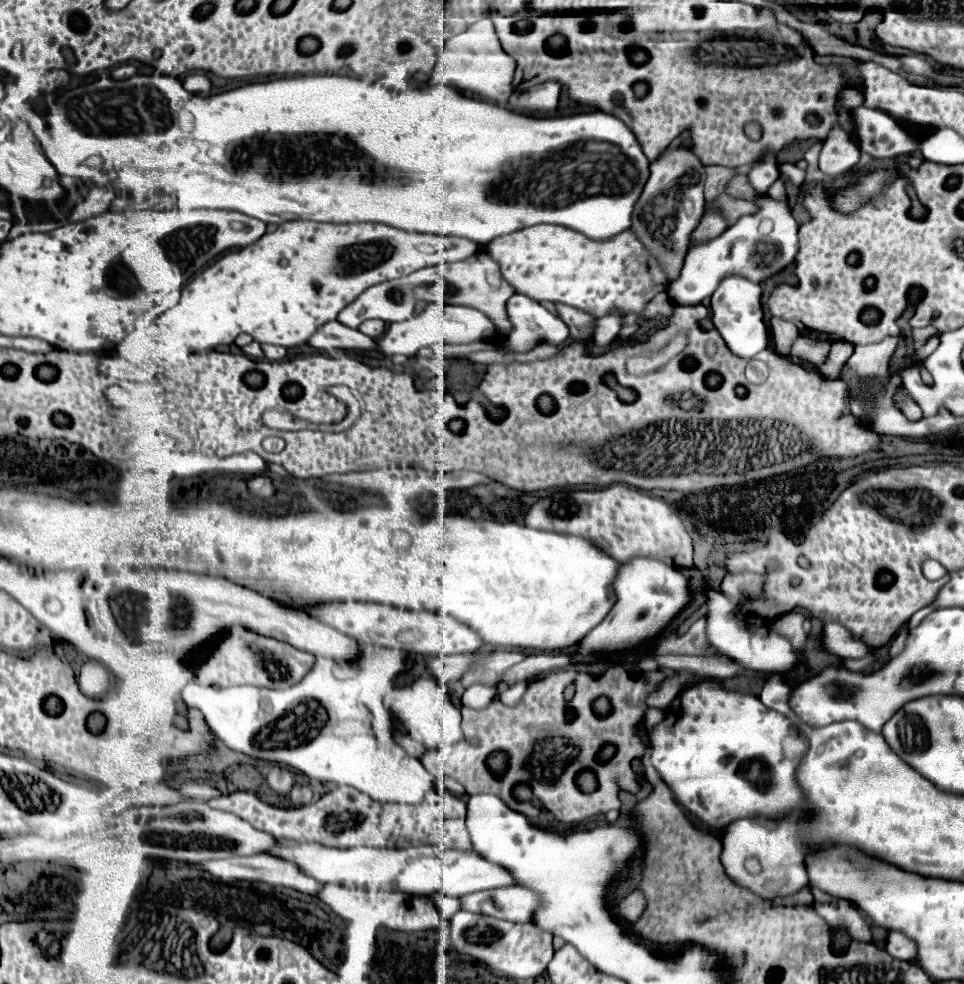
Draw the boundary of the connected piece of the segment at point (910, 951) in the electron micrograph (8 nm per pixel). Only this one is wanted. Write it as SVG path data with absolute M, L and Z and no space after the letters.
M889 932L885 950L897 960L915 960L915 942L901 932Z

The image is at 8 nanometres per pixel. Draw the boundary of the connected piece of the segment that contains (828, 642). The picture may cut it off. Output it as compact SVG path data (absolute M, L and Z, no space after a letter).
M825 624L823 646L827 652L841 658L861 658L867 654L867 646L861 640L855 640L841 624Z

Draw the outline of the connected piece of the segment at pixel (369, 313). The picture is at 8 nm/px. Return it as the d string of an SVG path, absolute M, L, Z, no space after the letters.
M435 266L435 268L425 268L419 272L413 272L411 276L403 276L399 280L391 280L391 282L383 282L383 284L375 284L373 288L367 288L351 306L347 306L337 320L345 326L357 328L359 324L363 324L365 320L383 320L383 322L405 322L415 314L415 304L417 300L425 300L425 302L444 303L443 288L445 288L445 270L443 266Z

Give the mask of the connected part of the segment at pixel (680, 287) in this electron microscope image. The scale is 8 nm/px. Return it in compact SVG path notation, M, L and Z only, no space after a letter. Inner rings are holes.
M767 195L758 197L754 202L759 208L757 214L741 216L735 226L723 232L723 236L717 236L715 240L707 240L689 248L681 278L677 280L677 284L669 284L667 288L667 294L675 304L699 304L703 298L709 298L715 292L723 276L741 274L753 282L761 282L781 272L785 266L793 262L799 250L797 246L799 226L792 217L788 203L776 201ZM779 232L783 236L779 236ZM763 242L765 242L765 252L761 254L759 246Z

